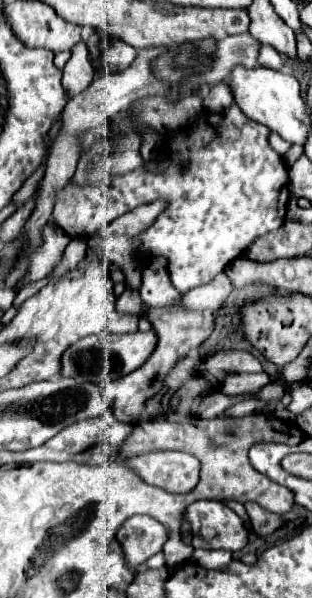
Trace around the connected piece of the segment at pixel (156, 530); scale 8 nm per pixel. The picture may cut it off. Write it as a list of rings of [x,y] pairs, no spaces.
[[[135,515],[127,519],[117,531],[117,541],[123,547],[125,563],[135,575],[145,569],[145,559],[161,551],[165,539],[167,531],[161,527],[161,523],[147,515]]]

